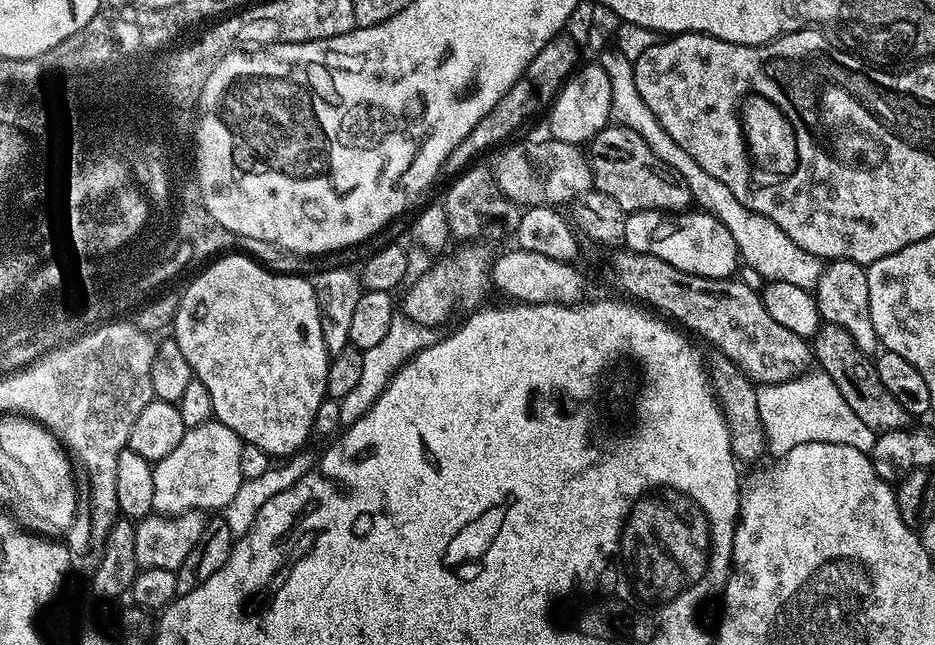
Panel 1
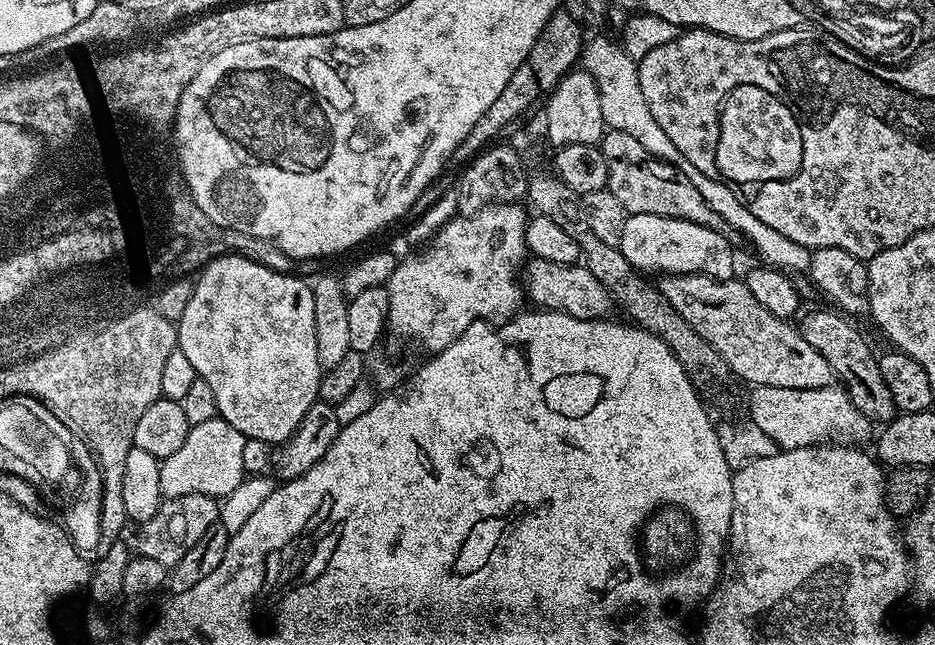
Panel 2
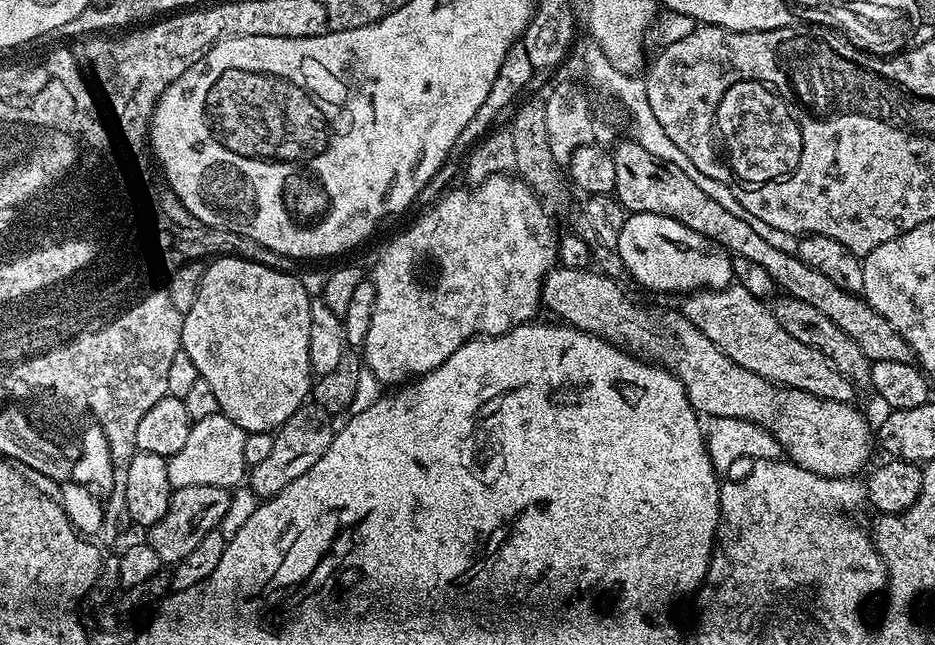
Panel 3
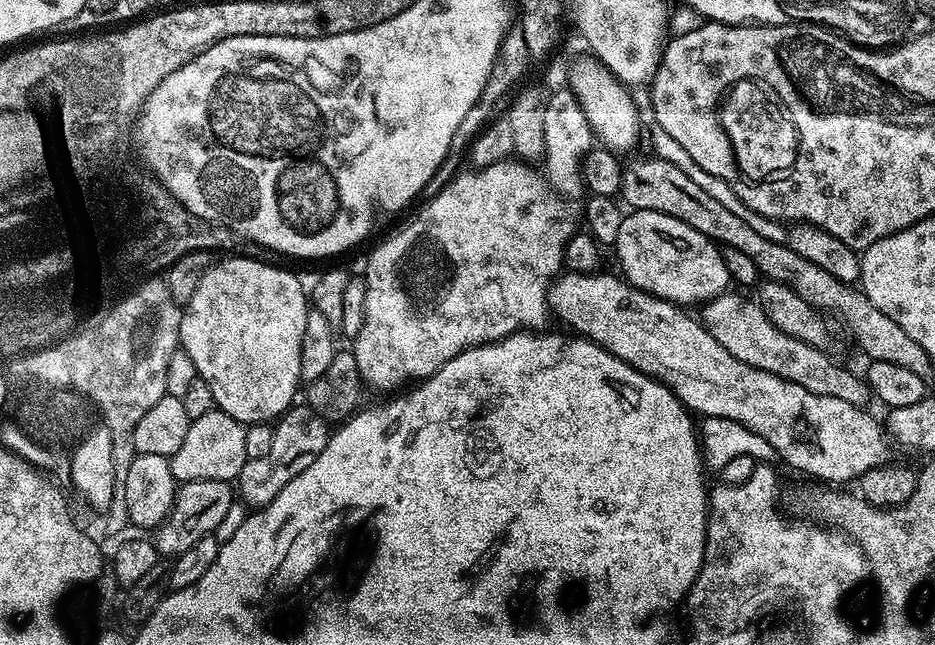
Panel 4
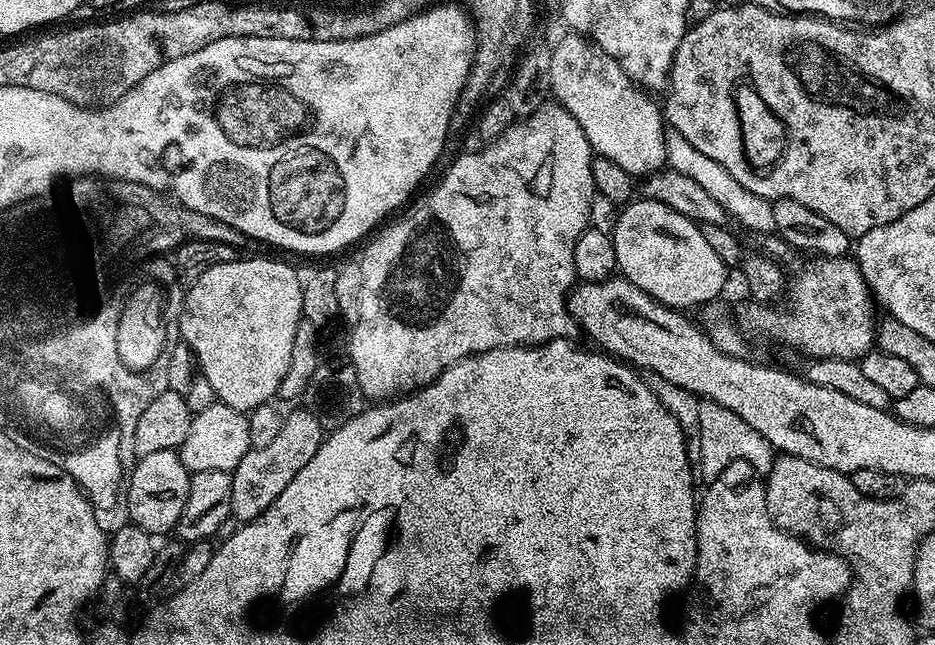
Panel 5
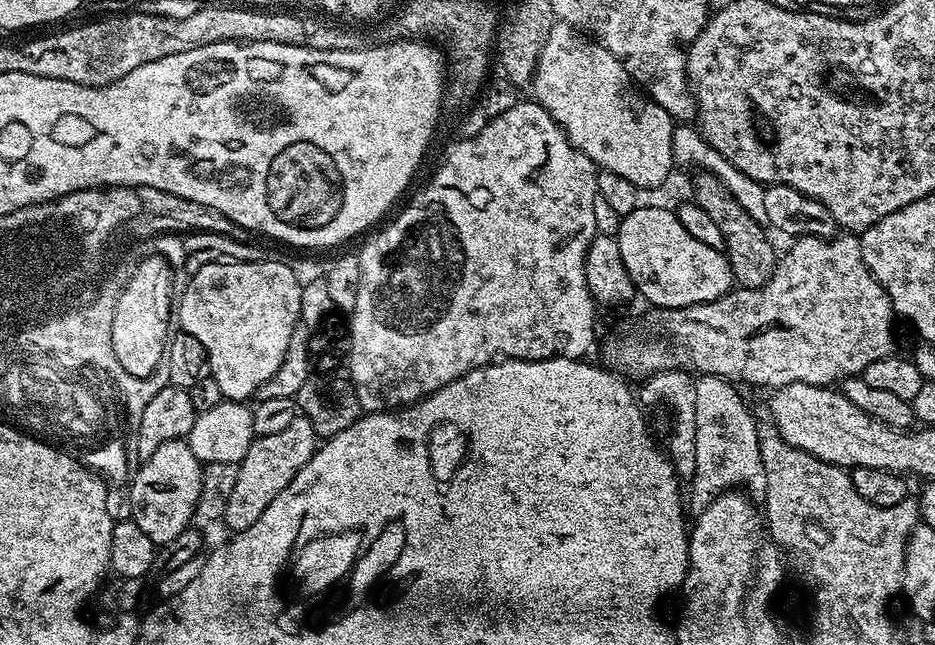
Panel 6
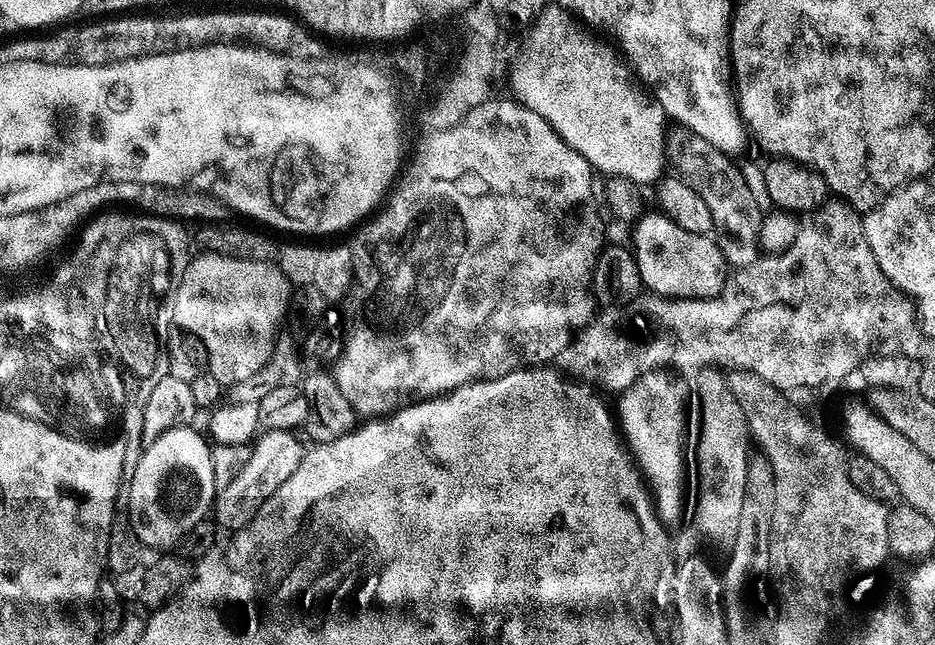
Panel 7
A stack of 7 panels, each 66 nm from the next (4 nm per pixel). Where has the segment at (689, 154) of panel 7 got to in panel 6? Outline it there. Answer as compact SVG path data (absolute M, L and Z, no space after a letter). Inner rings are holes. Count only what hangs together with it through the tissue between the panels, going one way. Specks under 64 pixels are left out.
M703 170L695 173L696 181L692 188L696 191L694 203L702 206L710 219L722 230L724 239L723 251L728 257L728 265L732 267L732 279L741 288L760 288L774 274L778 263L778 251L768 241L764 233L765 225L759 220L750 218L750 214L742 208L732 195L728 193L728 187L718 177Z

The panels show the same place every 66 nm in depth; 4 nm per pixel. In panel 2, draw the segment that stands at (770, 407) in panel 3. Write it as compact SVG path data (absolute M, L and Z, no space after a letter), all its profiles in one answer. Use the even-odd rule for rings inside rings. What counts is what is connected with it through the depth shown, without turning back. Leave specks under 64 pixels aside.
M529 259L522 268L522 287L535 307L549 312L570 314L579 320L603 320L614 308L612 296L579 262L551 264L545 260Z

